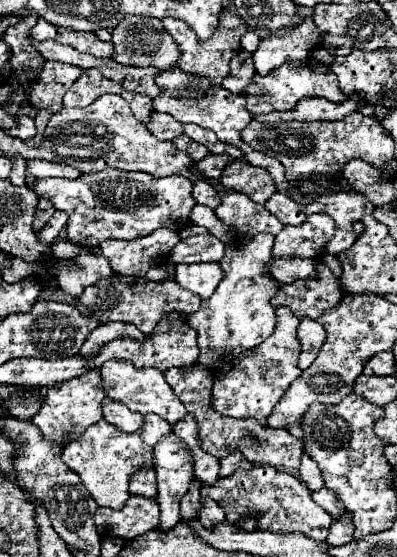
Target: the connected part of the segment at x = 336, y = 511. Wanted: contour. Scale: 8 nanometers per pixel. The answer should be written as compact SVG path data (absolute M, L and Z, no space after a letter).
M322 488L322 490L314 492L312 498L314 498L314 502L320 504L334 520L338 520L338 518L344 514L344 512L342 512L342 502L338 502L338 498L334 498L334 494L330 494L330 490Z

